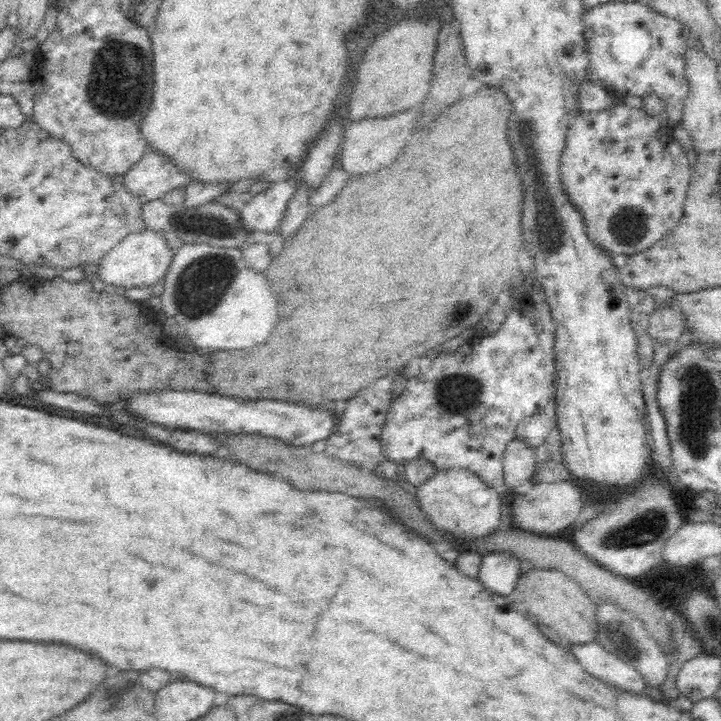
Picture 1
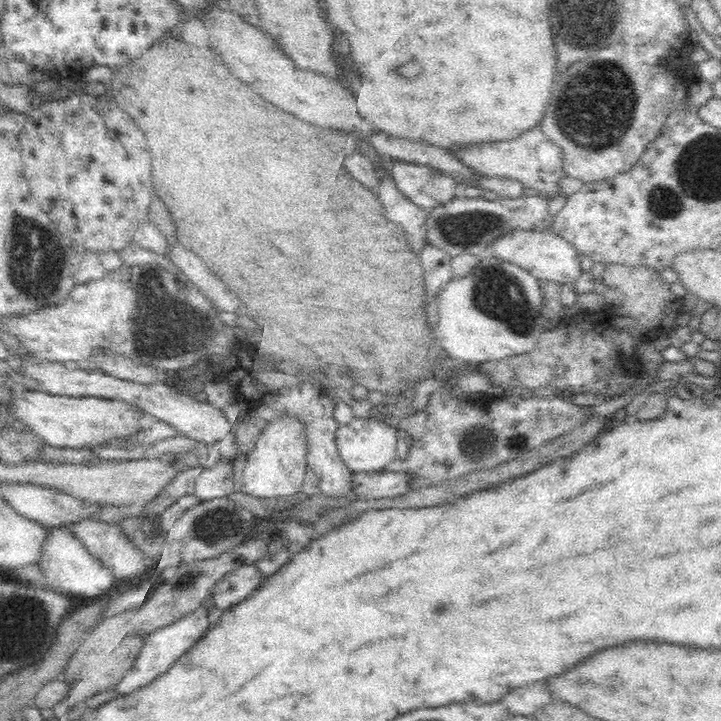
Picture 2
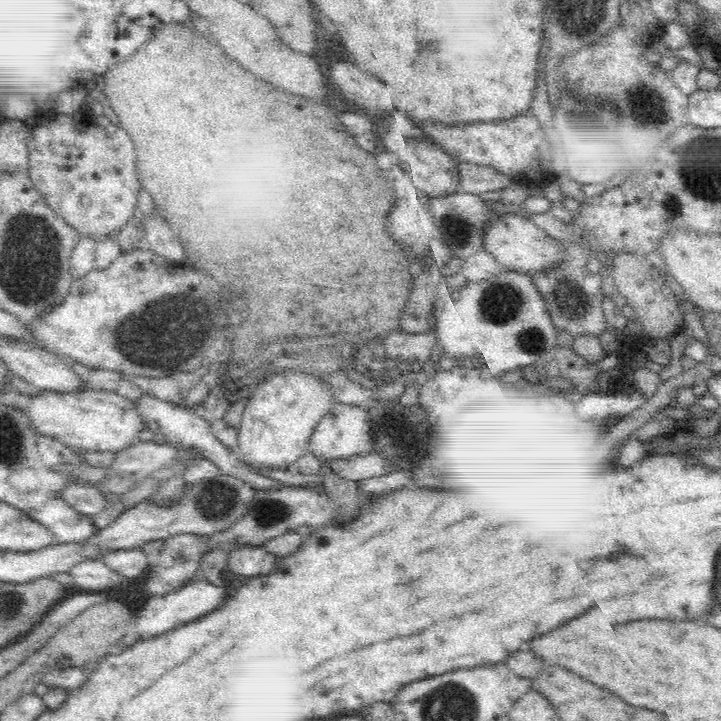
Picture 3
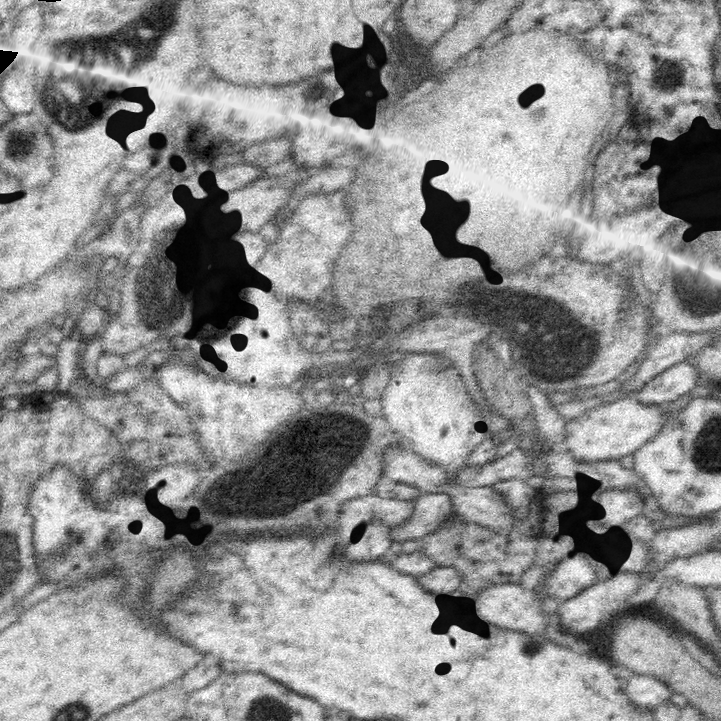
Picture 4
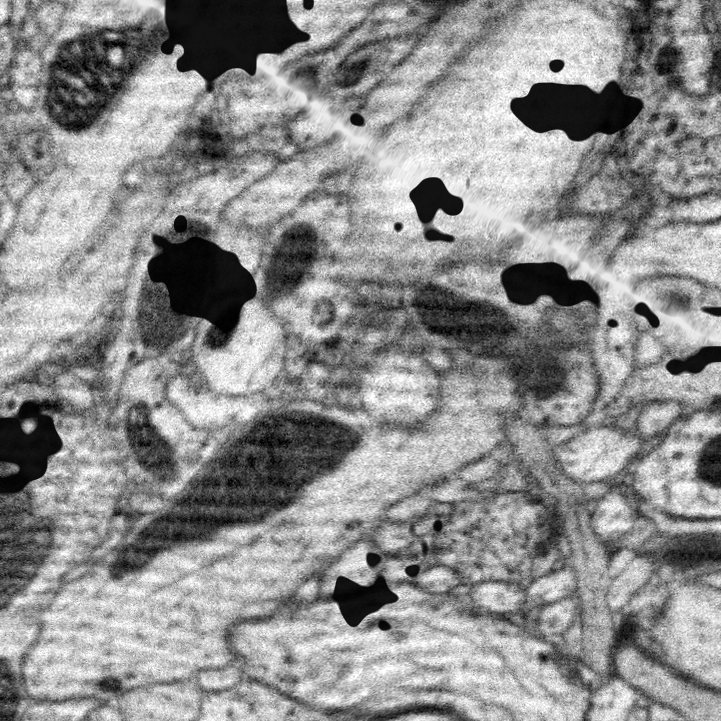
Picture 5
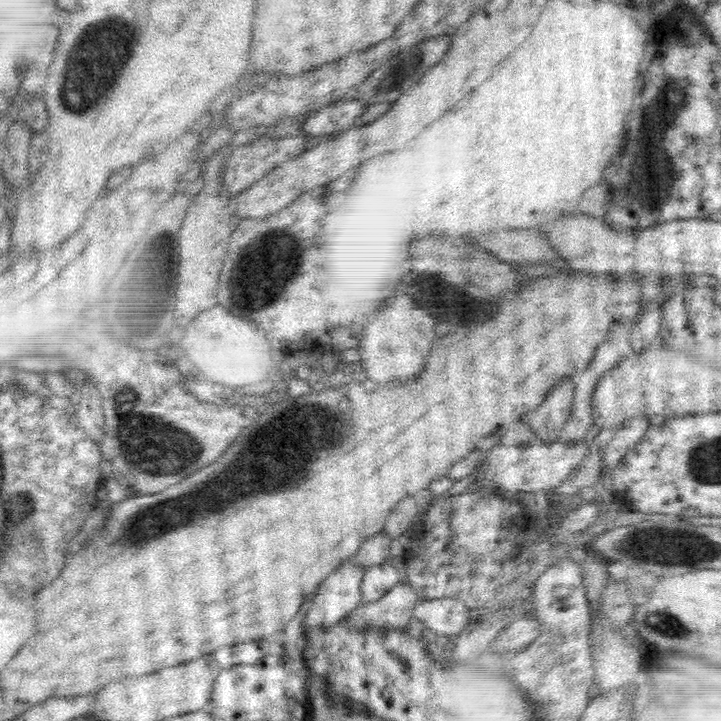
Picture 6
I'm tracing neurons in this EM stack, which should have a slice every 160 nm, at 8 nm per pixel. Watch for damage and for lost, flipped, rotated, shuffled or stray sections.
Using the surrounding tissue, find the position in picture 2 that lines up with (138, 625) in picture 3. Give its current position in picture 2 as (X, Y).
(137, 664)

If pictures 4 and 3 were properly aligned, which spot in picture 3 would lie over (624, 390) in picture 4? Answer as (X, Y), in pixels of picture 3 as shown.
(104, 387)

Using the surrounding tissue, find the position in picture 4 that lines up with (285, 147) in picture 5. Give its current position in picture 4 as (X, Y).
(298, 143)

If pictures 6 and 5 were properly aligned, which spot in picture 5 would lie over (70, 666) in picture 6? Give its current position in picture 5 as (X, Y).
(102, 654)

